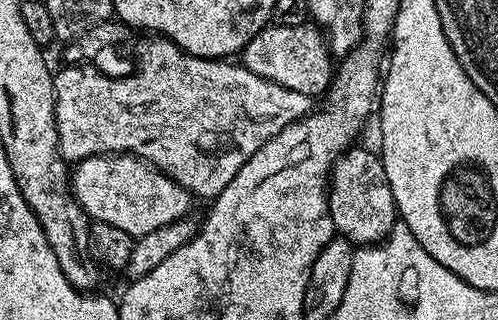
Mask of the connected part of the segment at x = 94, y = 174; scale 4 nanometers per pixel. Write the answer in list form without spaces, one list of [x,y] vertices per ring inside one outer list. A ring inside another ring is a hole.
[[[99,154],[93,158],[84,158],[75,163],[70,174],[70,189],[72,197],[83,208],[92,222],[105,222],[114,228],[122,228],[129,238],[135,240],[162,228],[171,222],[185,217],[194,203],[193,195],[175,182],[170,176],[166,176],[158,167],[144,161],[143,158],[135,158],[133,154]]]

